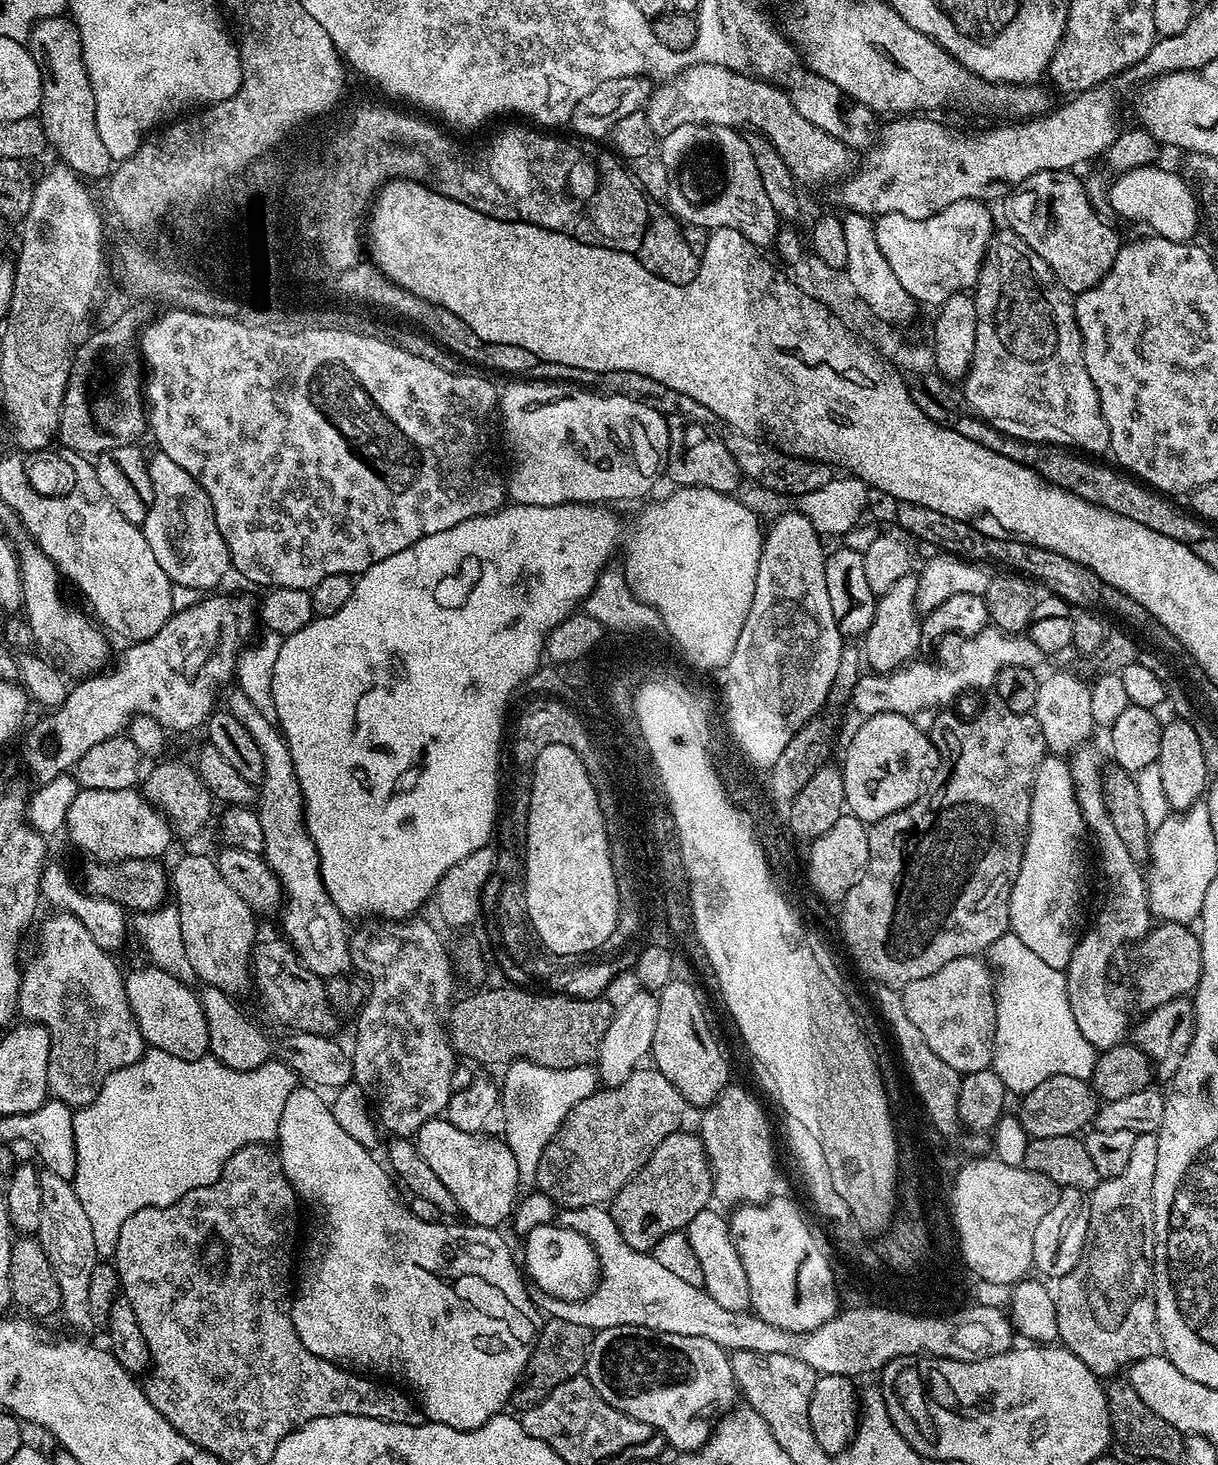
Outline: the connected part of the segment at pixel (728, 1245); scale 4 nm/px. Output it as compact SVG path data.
M715 1207L703 1208L691 1219L685 1232L691 1249L702 1267L703 1288L718 1306L735 1312L745 1312L751 1307L749 1279L738 1256L737 1246L729 1230L726 1216L722 1216Z

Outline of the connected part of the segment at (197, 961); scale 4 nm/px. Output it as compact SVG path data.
M190 854L180 859L174 870L171 869L170 886L174 896L176 892L182 940L197 979L236 996L252 978L250 961L257 939L255 912L227 885L218 873L215 859L204 854Z

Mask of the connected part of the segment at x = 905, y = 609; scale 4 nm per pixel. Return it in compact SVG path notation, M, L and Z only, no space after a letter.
M912 574L898 578L898 582L894 582L894 586L890 586L890 590L879 597L874 622L862 637L862 656L867 667L868 664L872 667L869 669L873 673L887 674L904 667L922 647L922 620L916 606L916 582L917 577Z

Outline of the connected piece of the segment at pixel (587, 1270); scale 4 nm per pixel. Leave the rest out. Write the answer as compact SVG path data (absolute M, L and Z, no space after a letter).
M556 1222L536 1224L525 1233L522 1264L531 1280L551 1299L580 1301L596 1289L600 1281L600 1259L596 1248L582 1234L565 1224Z

